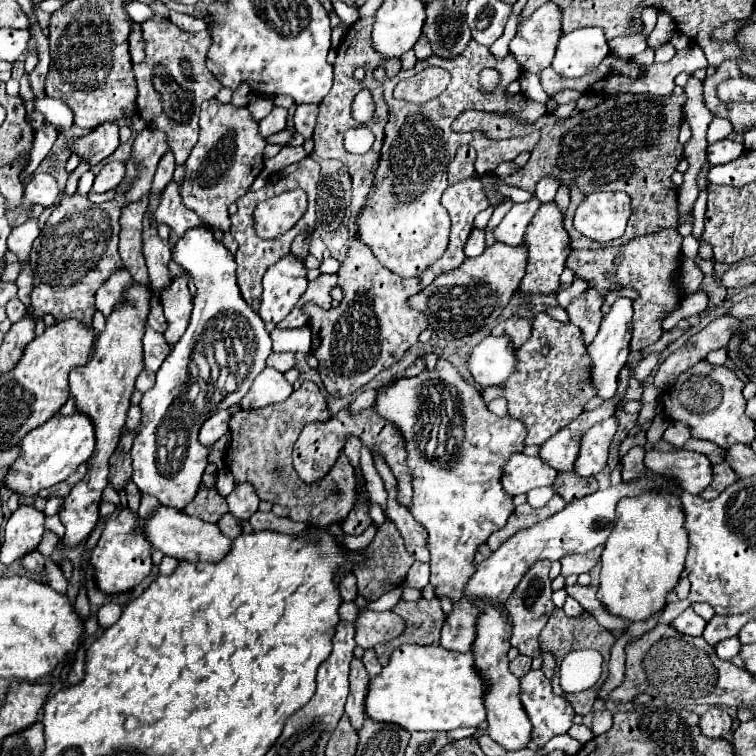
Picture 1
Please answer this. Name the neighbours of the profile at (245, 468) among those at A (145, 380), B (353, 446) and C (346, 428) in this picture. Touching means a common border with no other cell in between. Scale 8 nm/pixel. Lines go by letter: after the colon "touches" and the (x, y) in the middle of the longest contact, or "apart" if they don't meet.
A: apart
B: touches (349, 460)
C: touches (292, 450)

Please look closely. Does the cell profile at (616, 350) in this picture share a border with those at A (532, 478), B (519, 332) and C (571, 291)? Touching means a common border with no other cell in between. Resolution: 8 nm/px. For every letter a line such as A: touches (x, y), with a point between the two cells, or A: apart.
A: apart
B: apart
C: apart

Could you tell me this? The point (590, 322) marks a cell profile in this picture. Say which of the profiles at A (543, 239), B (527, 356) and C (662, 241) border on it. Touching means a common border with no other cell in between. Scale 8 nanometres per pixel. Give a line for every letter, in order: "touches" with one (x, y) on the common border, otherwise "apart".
A: apart
B: touches (580, 333)
C: touches (596, 290)

